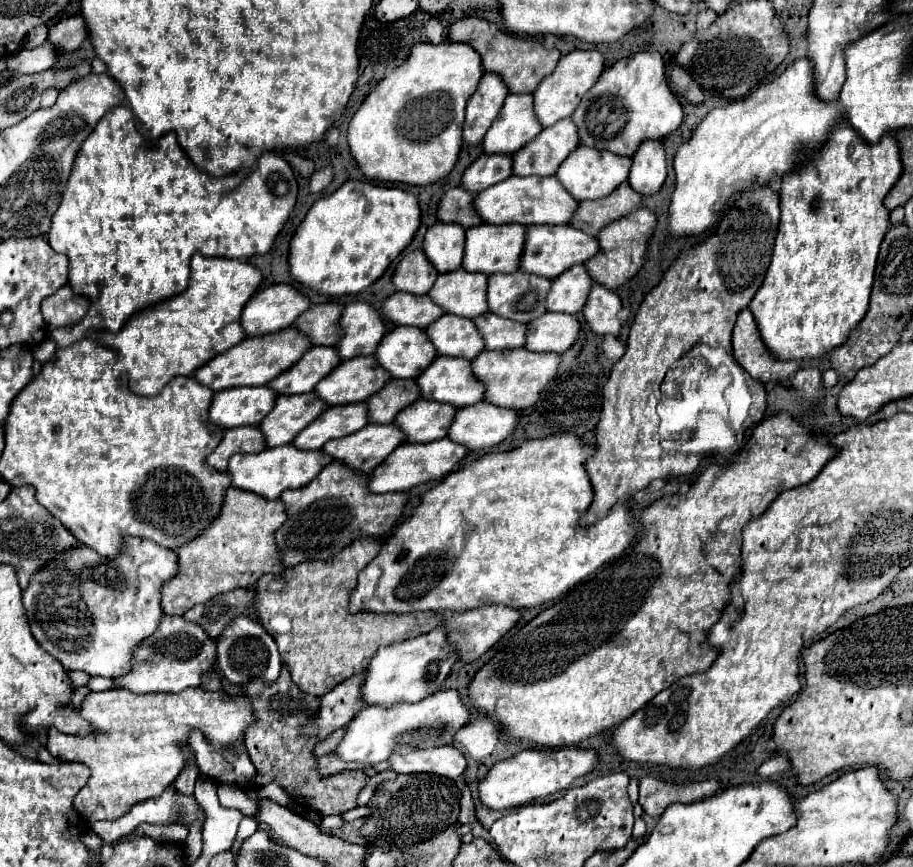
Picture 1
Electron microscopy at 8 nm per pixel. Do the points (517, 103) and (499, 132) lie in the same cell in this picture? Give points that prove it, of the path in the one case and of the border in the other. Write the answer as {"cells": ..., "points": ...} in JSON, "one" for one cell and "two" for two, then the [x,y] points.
{"cells":"one","points":[[511,118]]}

